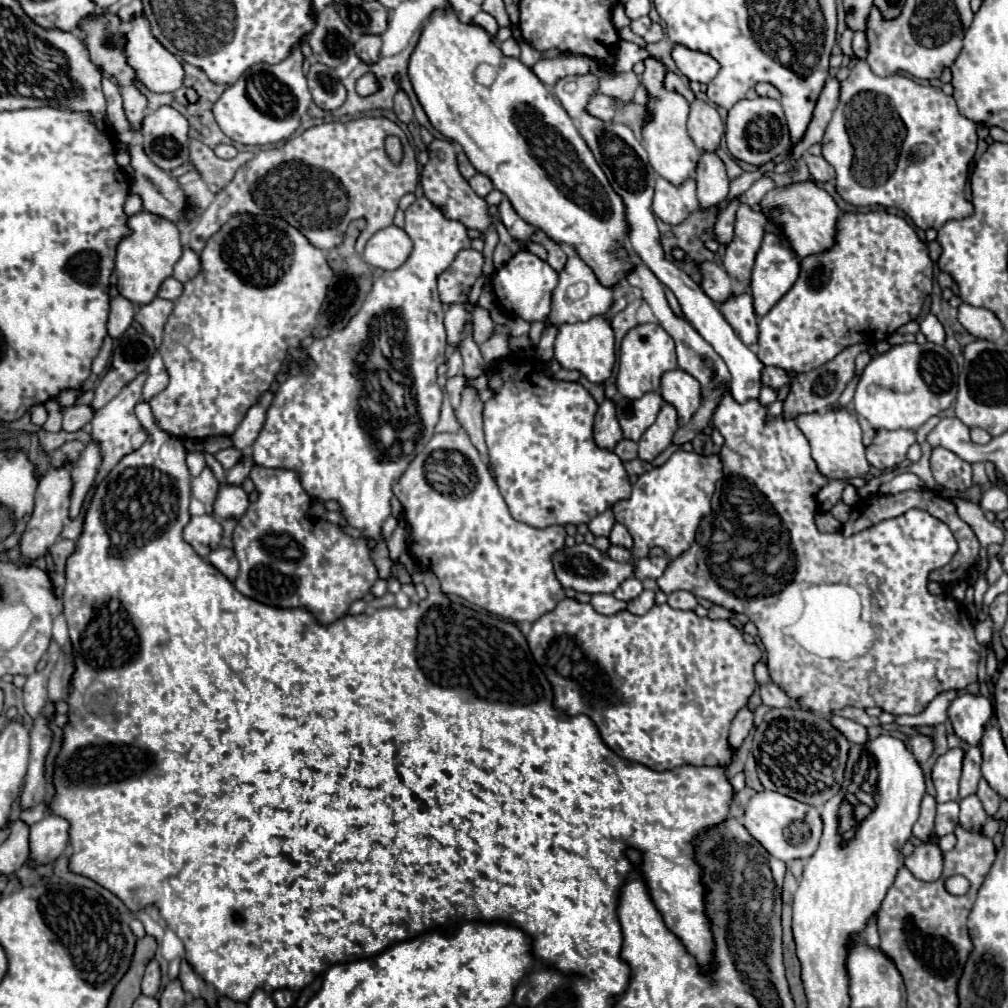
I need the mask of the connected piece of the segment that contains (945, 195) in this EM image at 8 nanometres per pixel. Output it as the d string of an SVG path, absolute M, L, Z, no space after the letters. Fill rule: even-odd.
M860 59L840 85L840 101L826 127L822 155L836 169L836 189L848 203L896 207L906 211L916 227L940 229L946 221L972 215L964 189L976 143L976 123L958 113L954 97L906 77L878 77ZM896 113L904 121L904 135L896 121L890 121ZM916 145L928 147L920 159L912 157Z

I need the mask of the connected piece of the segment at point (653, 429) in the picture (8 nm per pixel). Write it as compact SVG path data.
M664 405L656 417L656 421L646 429L646 433L638 441L638 459L642 461L654 461L660 453L668 449L672 443L672 437L678 429L678 415L672 405Z

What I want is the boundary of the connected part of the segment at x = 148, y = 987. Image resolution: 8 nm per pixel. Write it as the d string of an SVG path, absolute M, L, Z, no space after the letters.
M152 959L146 967L144 979L142 979L142 995L154 997L160 991L160 965L156 959Z

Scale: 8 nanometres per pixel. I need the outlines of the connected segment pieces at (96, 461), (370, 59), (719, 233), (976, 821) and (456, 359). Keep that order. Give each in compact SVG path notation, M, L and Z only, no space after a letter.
M88 443L84 453L80 455L80 459L76 461L74 465L74 471L72 471L72 479L74 479L74 489L72 489L72 503L70 503L70 517L76 517L80 507L82 507L82 501L84 501L84 495L86 491L90 489L92 481L94 481L94 475L98 471L98 465L100 465L102 457L100 457L100 449L98 445L94 443Z
M362 35L354 45L356 55L366 63L376 63L380 57L380 35Z
M732 201L732 203L728 203L726 207L720 209L718 221L714 225L714 235L716 235L720 245L730 243L730 239L732 239L732 233L734 233L734 213L736 213L738 205L740 205L740 201Z
M976 795L960 799L960 825L964 829L982 831L984 821L988 821L988 813L984 813L984 807L980 805L980 799Z
M456 350L448 361L447 377L453 377L459 374L462 370L463 360L458 350Z

